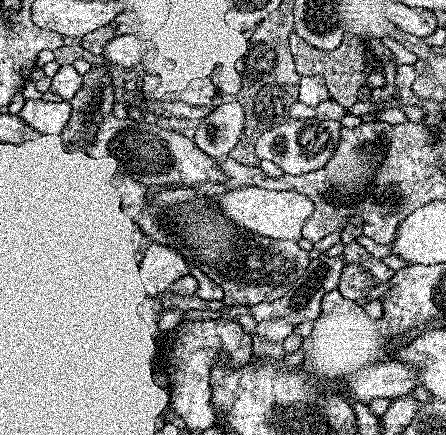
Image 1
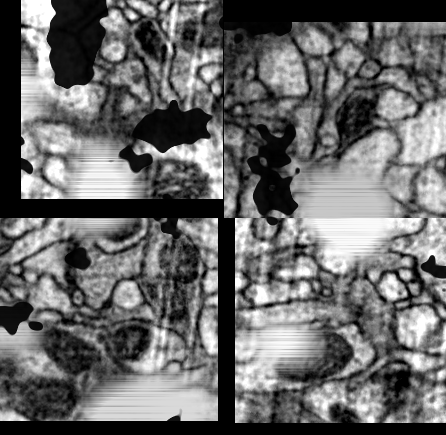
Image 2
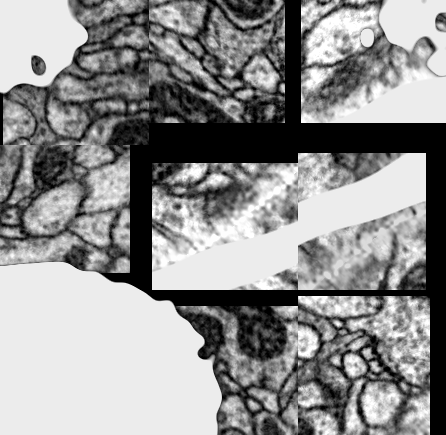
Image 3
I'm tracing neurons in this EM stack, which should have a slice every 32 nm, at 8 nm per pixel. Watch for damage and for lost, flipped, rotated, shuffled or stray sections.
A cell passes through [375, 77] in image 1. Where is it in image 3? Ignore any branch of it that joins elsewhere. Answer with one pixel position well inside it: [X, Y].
[183, 18]

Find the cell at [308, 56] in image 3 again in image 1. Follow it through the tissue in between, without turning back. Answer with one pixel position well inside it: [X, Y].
[280, 216]

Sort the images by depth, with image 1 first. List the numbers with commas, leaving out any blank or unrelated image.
1, 2, 3

